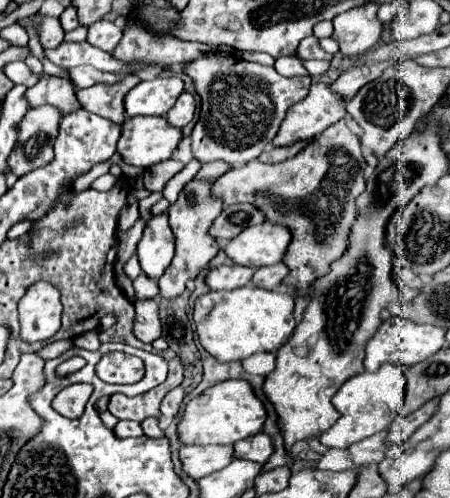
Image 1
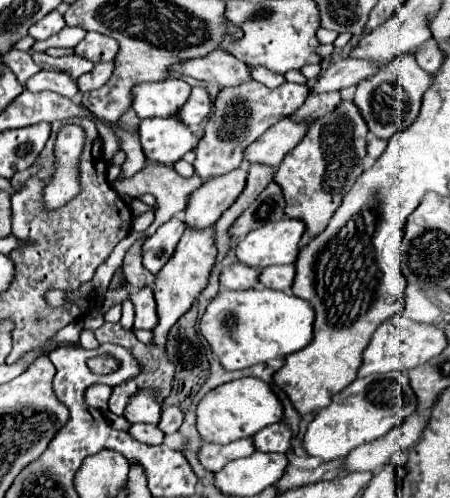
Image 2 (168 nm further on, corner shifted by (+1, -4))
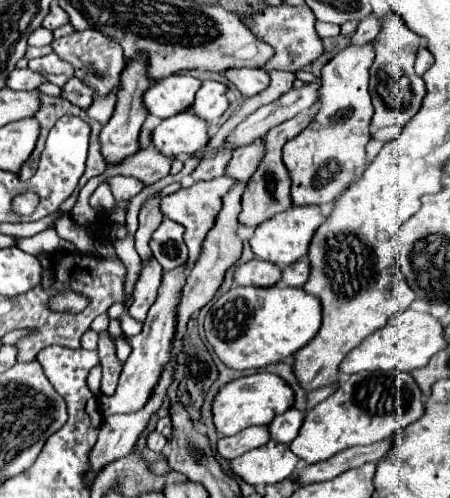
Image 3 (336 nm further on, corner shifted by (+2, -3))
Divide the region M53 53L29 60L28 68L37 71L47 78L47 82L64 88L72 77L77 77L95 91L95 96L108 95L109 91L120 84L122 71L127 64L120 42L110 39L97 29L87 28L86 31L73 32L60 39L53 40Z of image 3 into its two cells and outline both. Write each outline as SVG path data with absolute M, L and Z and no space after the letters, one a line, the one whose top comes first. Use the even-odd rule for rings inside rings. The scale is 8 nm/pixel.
M87 28L86 31L73 32L60 39L53 40L52 49L57 56L65 60L75 70L75 77L95 91L95 96L108 95L109 91L120 84L122 71L127 64L124 61L124 51L120 42L110 39L97 29Z
M55 52L44 55L43 57L33 58L28 62L29 70L37 71L47 78L47 82L64 88L65 83L74 77L73 66L61 59Z

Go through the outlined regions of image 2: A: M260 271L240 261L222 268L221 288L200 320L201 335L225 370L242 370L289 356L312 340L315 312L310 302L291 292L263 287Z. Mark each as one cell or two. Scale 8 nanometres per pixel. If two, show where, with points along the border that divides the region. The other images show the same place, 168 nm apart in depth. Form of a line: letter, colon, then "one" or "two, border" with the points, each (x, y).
A: two, border (262, 287), (240, 290), (221, 288)

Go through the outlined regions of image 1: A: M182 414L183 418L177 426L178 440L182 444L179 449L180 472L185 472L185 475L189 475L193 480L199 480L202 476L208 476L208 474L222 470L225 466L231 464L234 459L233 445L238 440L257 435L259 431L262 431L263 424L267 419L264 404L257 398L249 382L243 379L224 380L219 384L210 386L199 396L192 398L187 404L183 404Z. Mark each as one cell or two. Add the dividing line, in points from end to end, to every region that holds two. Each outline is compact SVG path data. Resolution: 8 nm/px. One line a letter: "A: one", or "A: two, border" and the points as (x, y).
A: two, border (182, 445), (207, 444), (232, 445)

